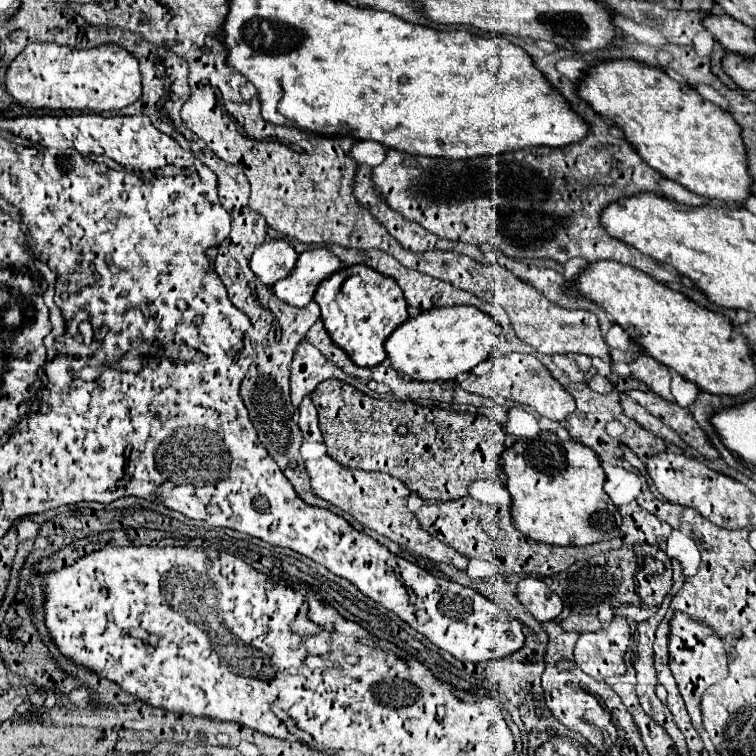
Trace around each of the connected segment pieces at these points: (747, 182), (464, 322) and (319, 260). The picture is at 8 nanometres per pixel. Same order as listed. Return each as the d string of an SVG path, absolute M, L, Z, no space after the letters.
M613 60L601 62L593 70L587 70L577 94L587 100L595 108L595 112L609 116L617 126L621 126L625 138L633 144L637 154L665 178L709 200L741 204L751 196L753 176L749 174L747 150L741 138L739 124L727 110L709 100L703 100L695 88L683 86L667 72L641 64L637 60Z
M475 306L431 308L395 328L385 342L385 350L391 358L391 366L411 380L455 380L457 374L471 372L479 362L489 358L499 334L499 324Z
M311 248L299 254L291 276L275 282L273 290L279 300L305 308L313 300L319 282L329 278L339 268L341 262L329 248Z

